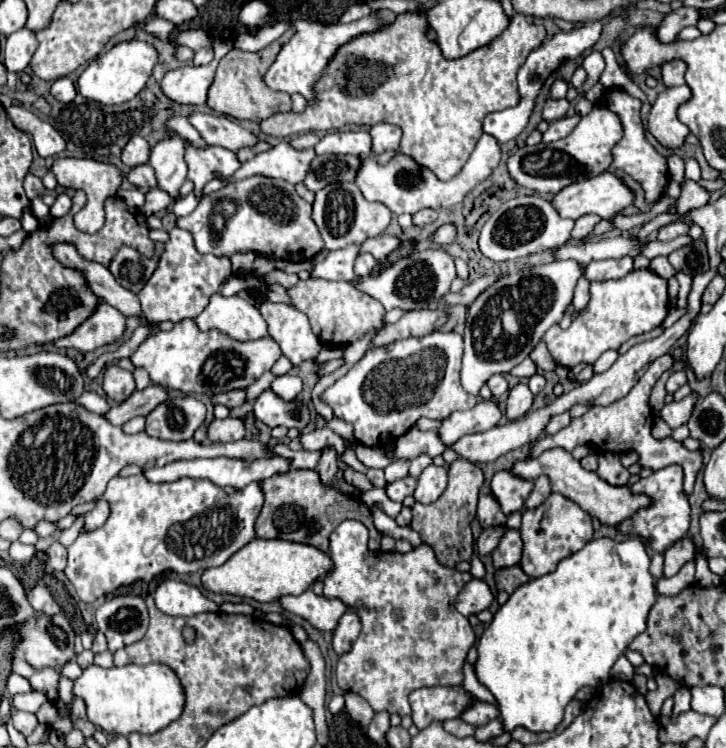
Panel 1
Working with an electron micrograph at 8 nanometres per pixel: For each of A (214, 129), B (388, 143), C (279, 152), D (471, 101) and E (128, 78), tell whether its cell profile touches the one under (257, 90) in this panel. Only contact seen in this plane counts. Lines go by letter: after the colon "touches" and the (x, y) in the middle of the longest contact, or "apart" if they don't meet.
A: touches (225, 115)
B: apart
C: apart
D: touches (275, 114)
E: apart

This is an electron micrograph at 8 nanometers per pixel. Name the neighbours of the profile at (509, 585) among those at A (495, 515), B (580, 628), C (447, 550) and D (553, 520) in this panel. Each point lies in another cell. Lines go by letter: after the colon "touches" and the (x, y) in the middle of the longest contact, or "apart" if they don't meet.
A: apart
B: touches (519, 586)
C: apart
D: touches (524, 571)

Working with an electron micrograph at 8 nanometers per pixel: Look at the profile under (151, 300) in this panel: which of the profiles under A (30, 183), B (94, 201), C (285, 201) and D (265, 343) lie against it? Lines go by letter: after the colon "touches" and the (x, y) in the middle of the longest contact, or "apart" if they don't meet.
A: apart
B: apart
C: touches (195, 245)
D: touches (183, 319)

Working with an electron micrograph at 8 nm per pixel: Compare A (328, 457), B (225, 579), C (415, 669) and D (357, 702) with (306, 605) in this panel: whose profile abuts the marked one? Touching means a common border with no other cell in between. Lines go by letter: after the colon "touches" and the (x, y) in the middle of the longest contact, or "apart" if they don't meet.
A: apart
B: touches (293, 594)
C: touches (338, 598)
D: apart

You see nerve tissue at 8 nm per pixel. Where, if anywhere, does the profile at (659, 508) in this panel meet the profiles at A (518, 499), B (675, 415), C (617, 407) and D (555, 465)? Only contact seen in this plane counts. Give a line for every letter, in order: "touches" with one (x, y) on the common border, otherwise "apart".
A: apart
B: apart
C: touches (680, 470)
D: touches (640, 507)

